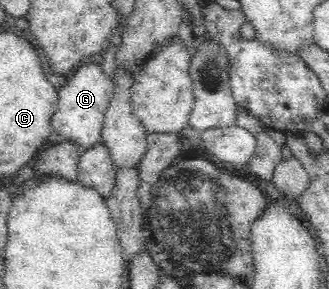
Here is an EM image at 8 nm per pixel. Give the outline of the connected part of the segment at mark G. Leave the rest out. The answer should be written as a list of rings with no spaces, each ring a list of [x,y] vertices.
[[[99,64],[81,66],[73,78],[57,89],[58,102],[53,112],[52,124],[56,133],[63,138],[76,142],[83,148],[91,148],[99,142],[106,108],[109,108],[110,96],[113,95],[113,81],[103,73]]]

